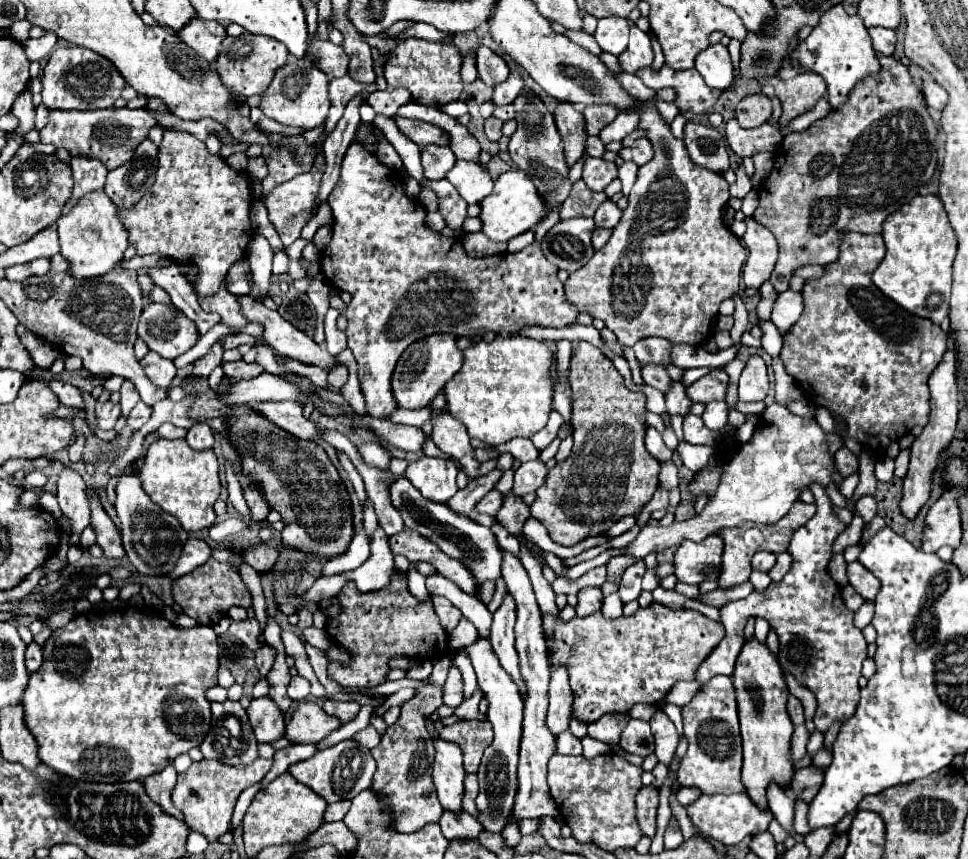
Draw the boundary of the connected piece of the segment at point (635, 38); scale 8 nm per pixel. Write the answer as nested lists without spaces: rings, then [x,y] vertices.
[[[631,27],[631,37],[629,37],[629,47],[627,51],[619,57],[621,69],[625,73],[635,73],[643,67],[649,67],[653,63],[653,49],[651,49],[651,39],[645,31],[639,27]]]

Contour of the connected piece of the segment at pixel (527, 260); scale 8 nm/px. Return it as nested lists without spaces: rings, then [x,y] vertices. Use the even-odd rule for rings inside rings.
[[[353,143],[349,149],[347,149],[347,155],[343,159],[343,165],[341,165],[341,179],[339,179],[339,187],[335,187],[331,199],[327,201],[331,205],[331,211],[333,211],[333,237],[331,237],[331,243],[323,249],[323,255],[321,255],[321,269],[327,277],[327,281],[331,285],[335,285],[339,291],[347,291],[351,293],[351,303],[347,305],[347,311],[345,311],[345,317],[347,317],[347,339],[349,339],[349,349],[353,351],[355,355],[355,361],[359,365],[359,383],[361,383],[361,389],[363,389],[363,395],[365,395],[365,401],[367,401],[367,411],[371,417],[377,417],[377,419],[387,419],[389,413],[395,409],[395,397],[391,395],[391,373],[395,369],[395,363],[397,359],[401,357],[401,353],[411,345],[415,343],[417,339],[423,339],[423,337],[429,337],[433,333],[449,333],[449,335],[455,335],[455,337],[483,337],[487,331],[493,331],[497,335],[517,335],[521,329],[525,327],[531,327],[531,325],[539,325],[539,327],[565,327],[565,325],[571,325],[577,321],[577,315],[579,311],[567,301],[565,297],[565,289],[563,289],[563,283],[557,279],[557,267],[551,267],[551,263],[547,263],[547,259],[543,259],[543,251],[539,251],[539,243],[531,243],[529,247],[525,247],[523,251],[519,253],[503,253],[503,255],[489,255],[489,257],[469,257],[465,247],[463,247],[463,241],[457,239],[457,237],[447,237],[443,239],[439,231],[433,231],[427,227],[427,211],[425,207],[417,201],[417,199],[409,199],[403,191],[403,181],[399,177],[399,173],[393,173],[389,167],[383,167],[375,155],[367,153],[361,145]]]

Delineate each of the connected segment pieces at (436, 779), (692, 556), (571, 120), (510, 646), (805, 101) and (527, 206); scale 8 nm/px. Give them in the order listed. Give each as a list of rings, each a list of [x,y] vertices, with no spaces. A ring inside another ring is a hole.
[[[435,741],[435,763],[433,763],[433,783],[437,787],[439,803],[445,811],[459,815],[463,811],[463,759],[459,747],[447,741]]]
[[[711,535],[701,543],[683,541],[675,553],[675,575],[681,583],[699,585],[705,579],[717,579],[721,571],[723,539]]]
[[[559,103],[555,109],[555,125],[557,125],[559,135],[563,139],[567,165],[573,167],[585,153],[587,131],[585,131],[583,115],[581,115],[581,111],[577,111],[575,105]]]
[[[507,593],[503,597],[501,607],[493,613],[493,627],[491,627],[491,647],[495,651],[495,655],[499,657],[501,667],[511,675],[511,679],[517,683],[521,699],[527,699],[527,687],[525,681],[521,677],[519,671],[519,659],[517,659],[517,651],[515,651],[515,635],[513,635],[513,627],[515,627],[515,603],[511,599],[511,595]]]
[[[817,73],[797,75],[789,81],[781,81],[773,77],[767,83],[773,85],[775,95],[781,99],[781,105],[783,105],[783,115],[779,119],[779,125],[785,125],[791,119],[811,111],[815,103],[821,97],[825,97],[825,89],[827,89],[823,79]]]
[[[511,169],[495,181],[493,193],[481,201],[479,217],[483,221],[483,233],[487,237],[491,237],[493,241],[509,241],[511,237],[517,237],[517,235],[533,229],[545,215],[547,215],[547,203],[539,195],[531,177],[525,171]]]

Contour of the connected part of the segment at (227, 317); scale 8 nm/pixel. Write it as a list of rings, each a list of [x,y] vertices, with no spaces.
[[[219,289],[215,295],[207,295],[199,299],[203,311],[207,313],[219,313],[223,319],[223,325],[229,327],[243,327],[247,325],[247,319],[241,315],[241,305],[235,295],[231,295],[227,289]]]

